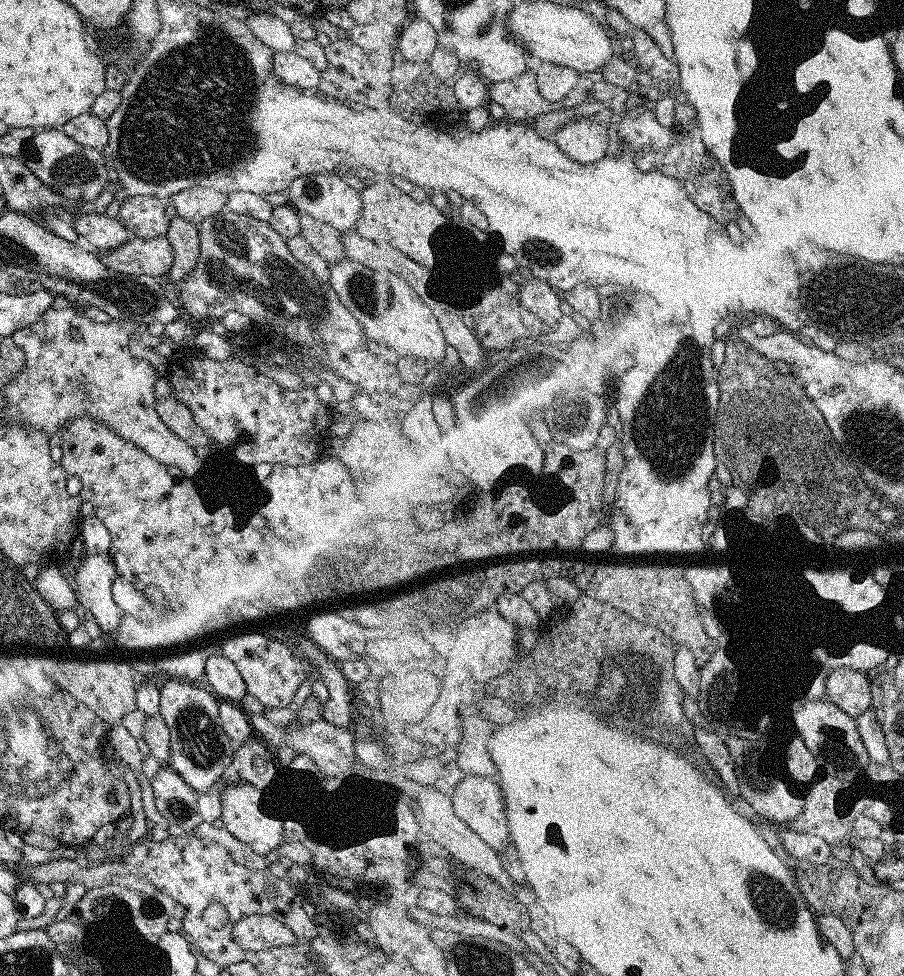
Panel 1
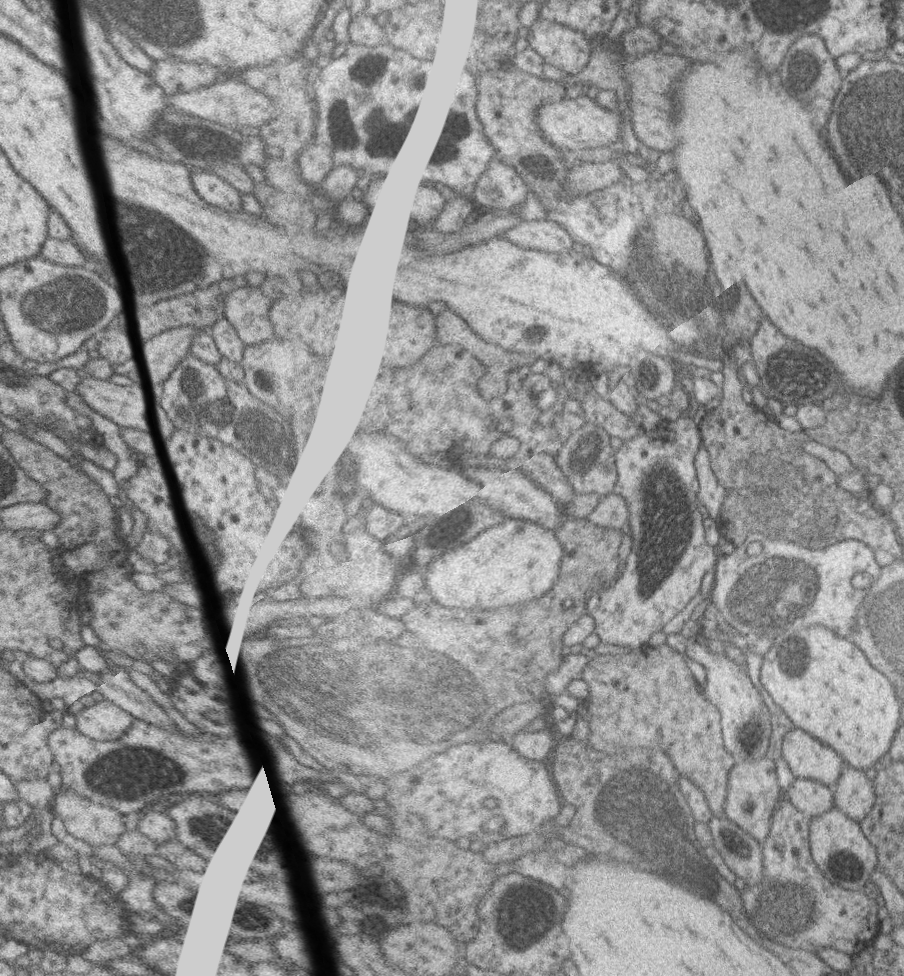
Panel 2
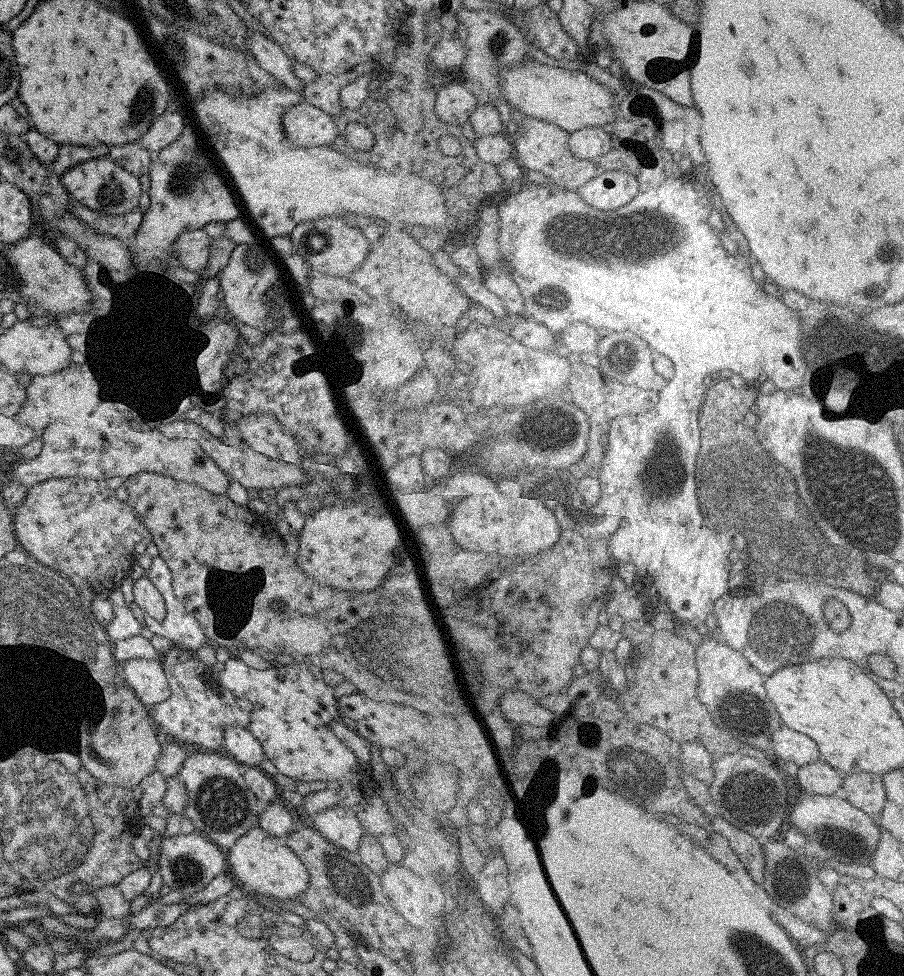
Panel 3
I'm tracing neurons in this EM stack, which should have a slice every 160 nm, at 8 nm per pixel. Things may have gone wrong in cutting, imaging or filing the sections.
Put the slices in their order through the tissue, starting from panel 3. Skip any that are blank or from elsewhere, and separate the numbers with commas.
3, 1, 2

